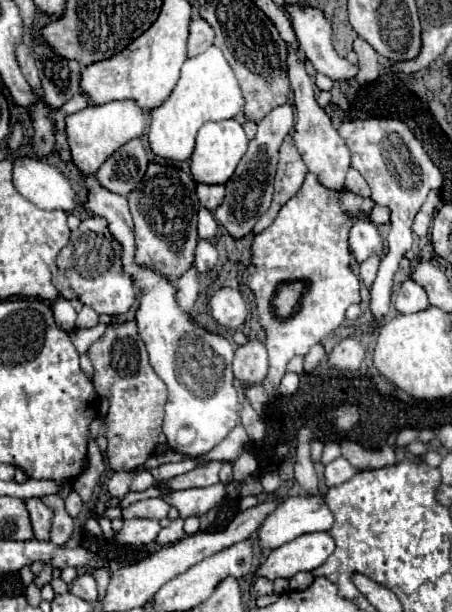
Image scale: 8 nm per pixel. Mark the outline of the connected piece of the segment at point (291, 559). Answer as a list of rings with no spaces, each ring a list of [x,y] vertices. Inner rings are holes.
[[[306,533],[274,549],[266,563],[256,569],[256,575],[272,581],[276,577],[290,579],[300,571],[314,571],[328,559],[328,555],[332,555],[332,551],[334,539],[328,533]]]

